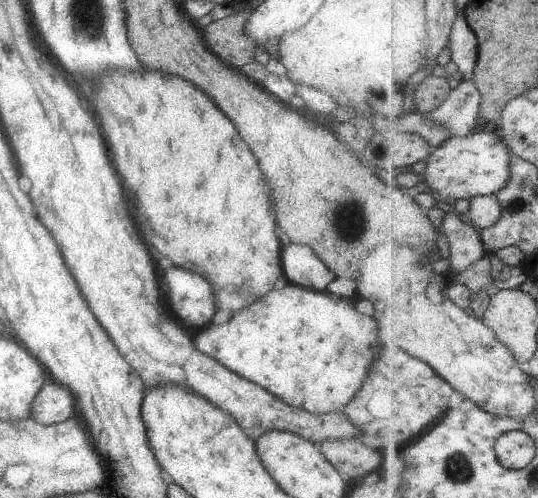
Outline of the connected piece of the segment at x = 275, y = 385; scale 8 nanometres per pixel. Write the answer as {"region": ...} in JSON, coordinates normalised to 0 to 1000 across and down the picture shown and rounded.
{"region":[[[537,566],[435,627],[422,647],[388,651],[362,675],[359,691],[374,711],[398,719],[455,763],[480,771],[530,811],[587,833],[630,827],[649,807],[704,703],[701,651],[693,639],[671,635],[656,622],[649,602],[626,598],[608,582],[578,582]]]}

